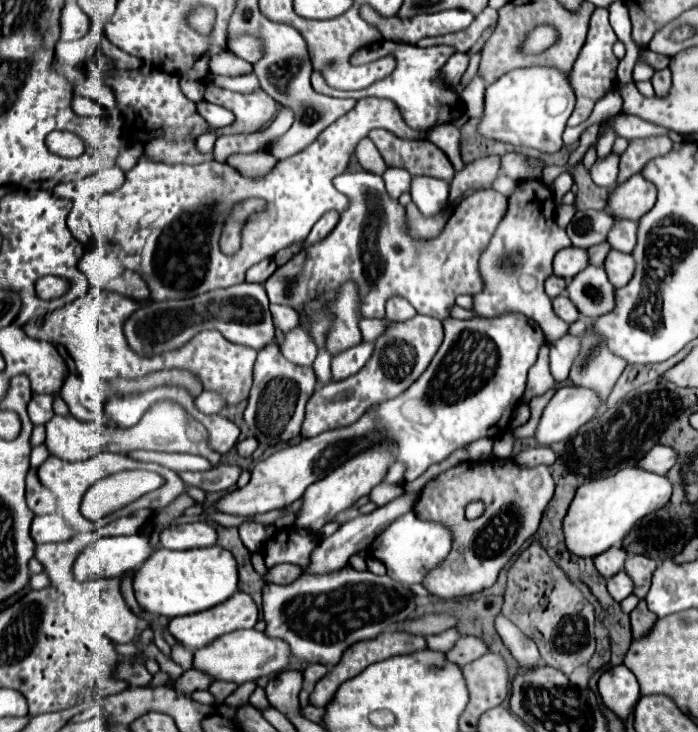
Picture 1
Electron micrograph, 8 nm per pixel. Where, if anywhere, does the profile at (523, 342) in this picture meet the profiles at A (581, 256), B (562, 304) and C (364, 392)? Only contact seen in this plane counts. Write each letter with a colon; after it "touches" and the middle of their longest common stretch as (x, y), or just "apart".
A: apart
B: apart
C: touches (388, 399)

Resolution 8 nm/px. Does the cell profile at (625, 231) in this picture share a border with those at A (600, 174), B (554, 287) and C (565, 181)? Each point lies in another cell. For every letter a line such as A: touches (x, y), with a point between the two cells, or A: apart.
A: apart
B: apart
C: apart

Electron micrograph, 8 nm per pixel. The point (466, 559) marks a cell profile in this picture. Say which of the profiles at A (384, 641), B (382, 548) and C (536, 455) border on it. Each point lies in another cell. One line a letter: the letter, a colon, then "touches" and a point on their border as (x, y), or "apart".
A: apart
B: touches (445, 527)
C: touches (528, 466)

